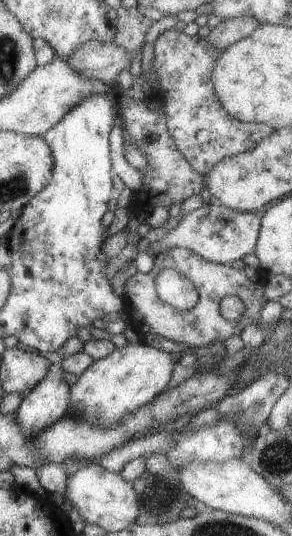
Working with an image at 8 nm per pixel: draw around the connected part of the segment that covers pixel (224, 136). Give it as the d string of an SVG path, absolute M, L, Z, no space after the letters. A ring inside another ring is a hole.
M175 28L164 31L155 41L153 70L158 74L158 84L157 89L154 90L160 91L164 95L162 109L167 117L166 123L170 135L176 142L176 147L182 152L192 169L201 176L207 176L221 159L251 150L275 131L271 124L241 122L222 107L218 96L215 94L212 79L215 61L222 52L216 46L209 44L204 37L190 36L183 31L177 31Z

